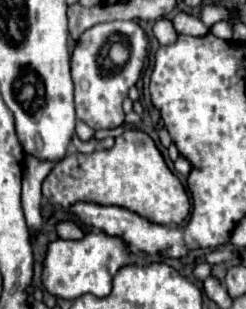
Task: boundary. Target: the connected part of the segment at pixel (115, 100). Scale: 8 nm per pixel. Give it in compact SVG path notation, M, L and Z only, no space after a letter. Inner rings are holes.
M114 20L88 28L80 36L70 58L70 70L76 88L76 118L86 122L94 130L120 126L124 122L122 102L128 96L128 90L140 80L146 56L148 56L146 32L134 20L124 22ZM116 42L120 42L130 52L130 58L124 66L116 66L110 60L110 46Z

